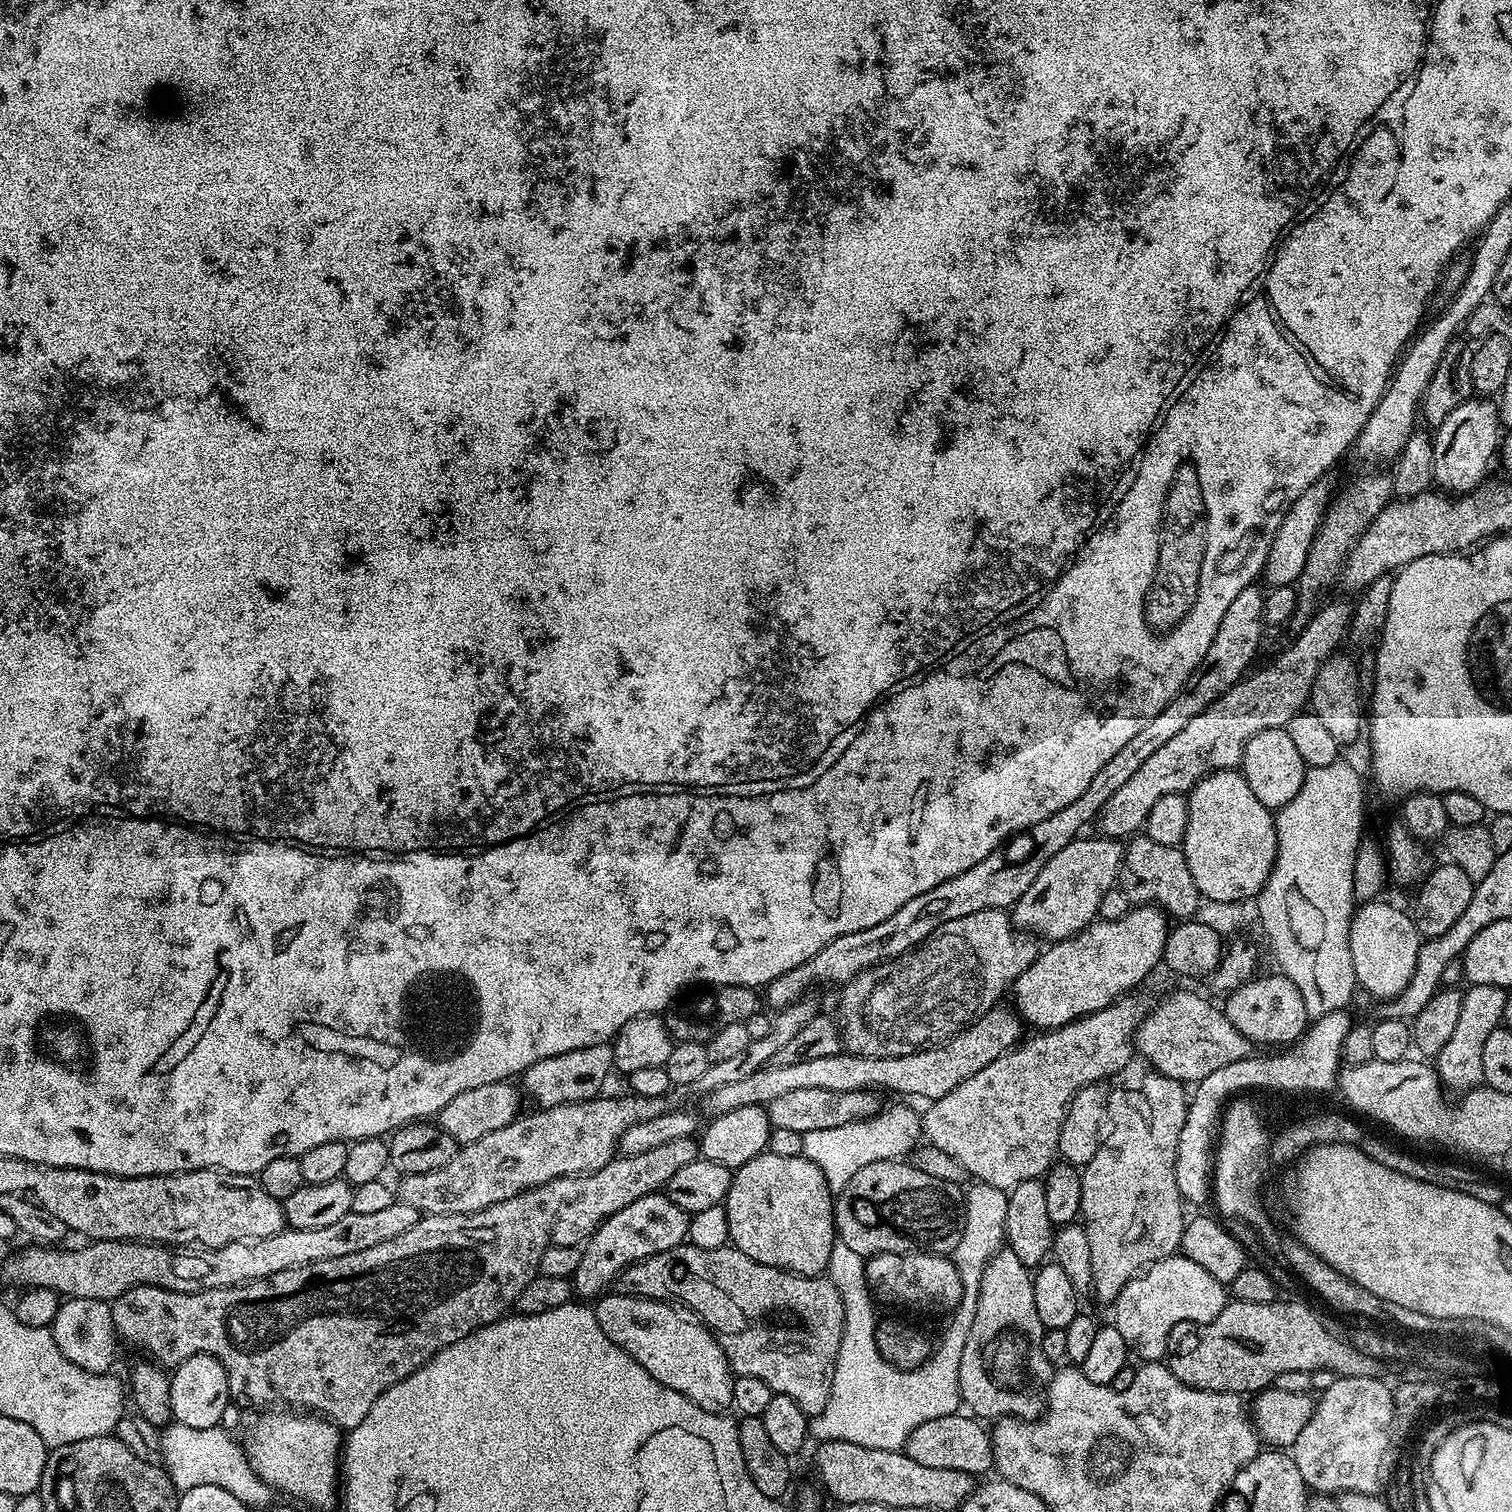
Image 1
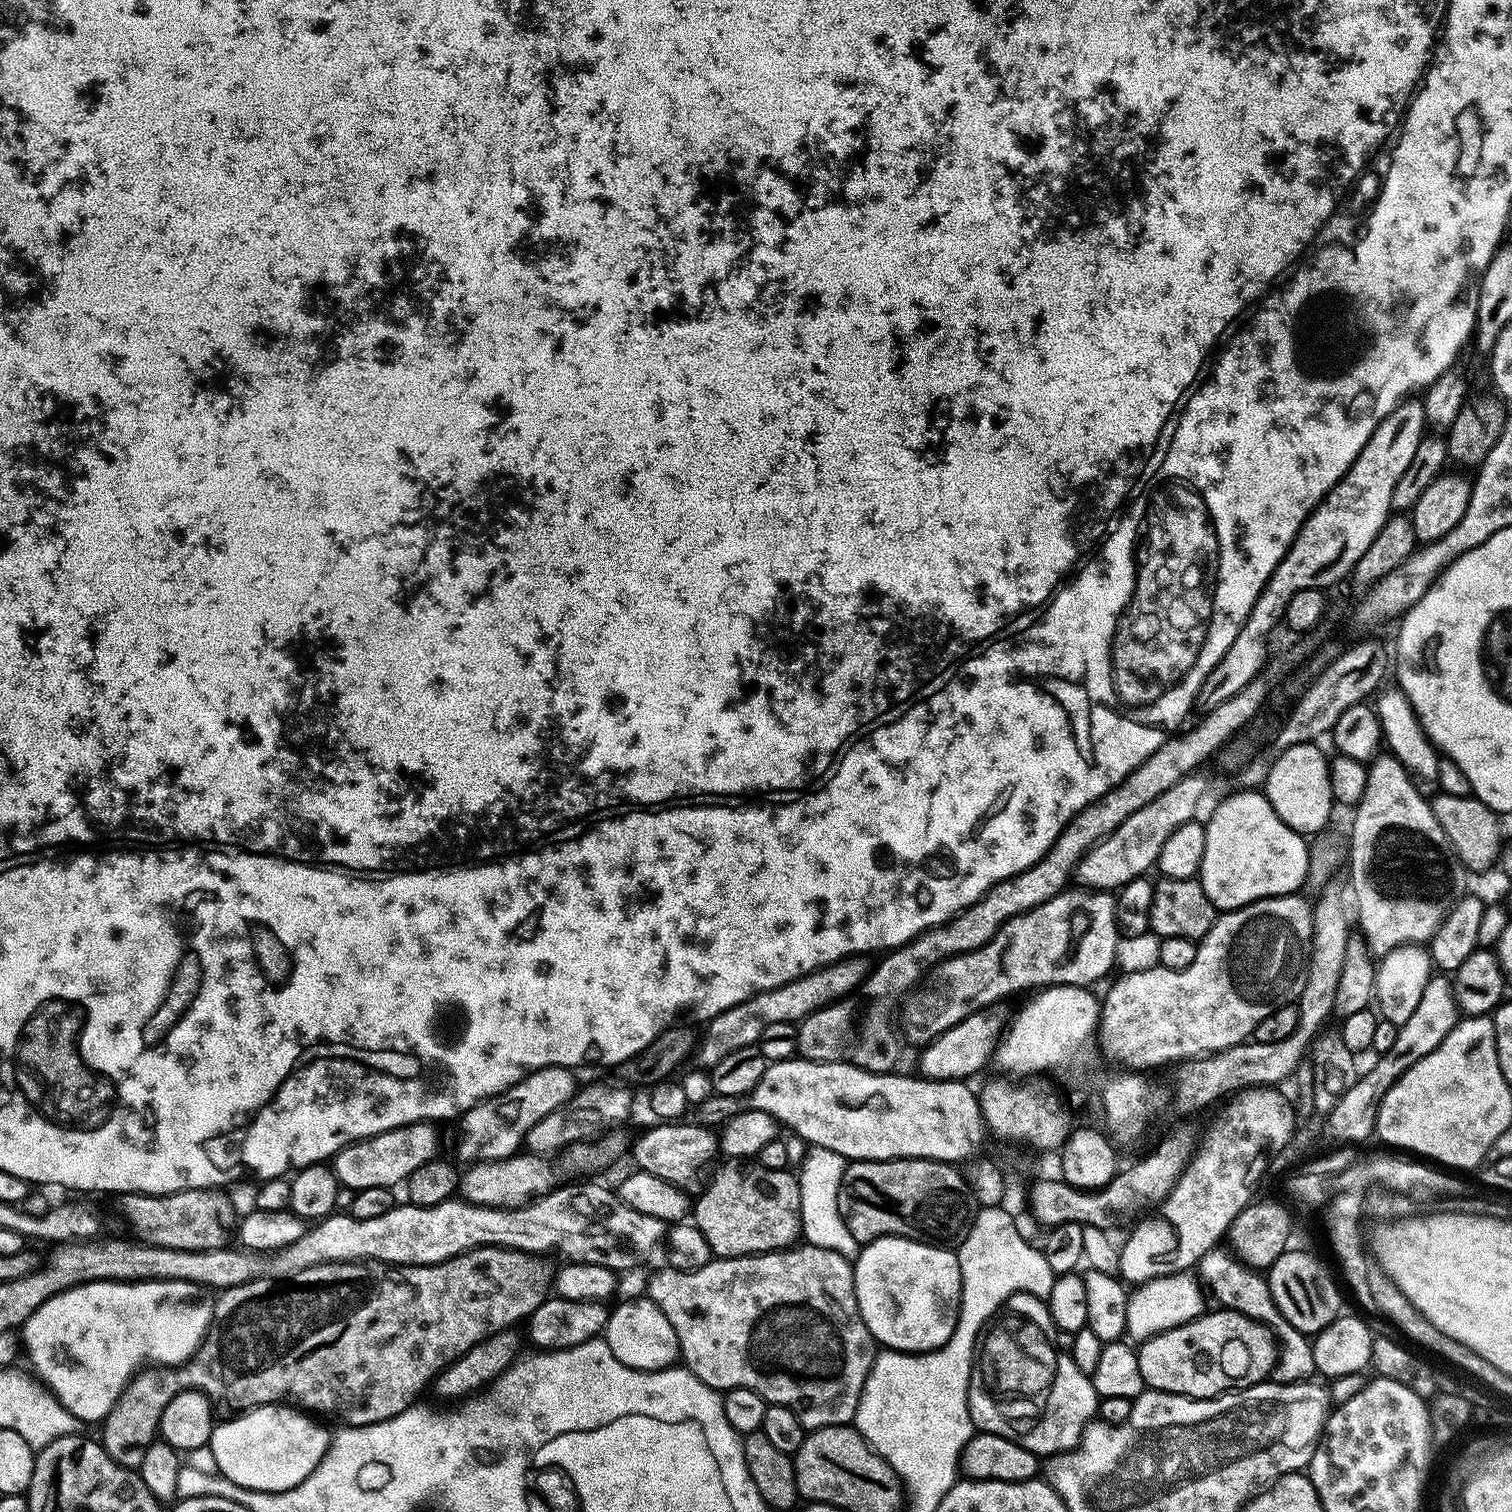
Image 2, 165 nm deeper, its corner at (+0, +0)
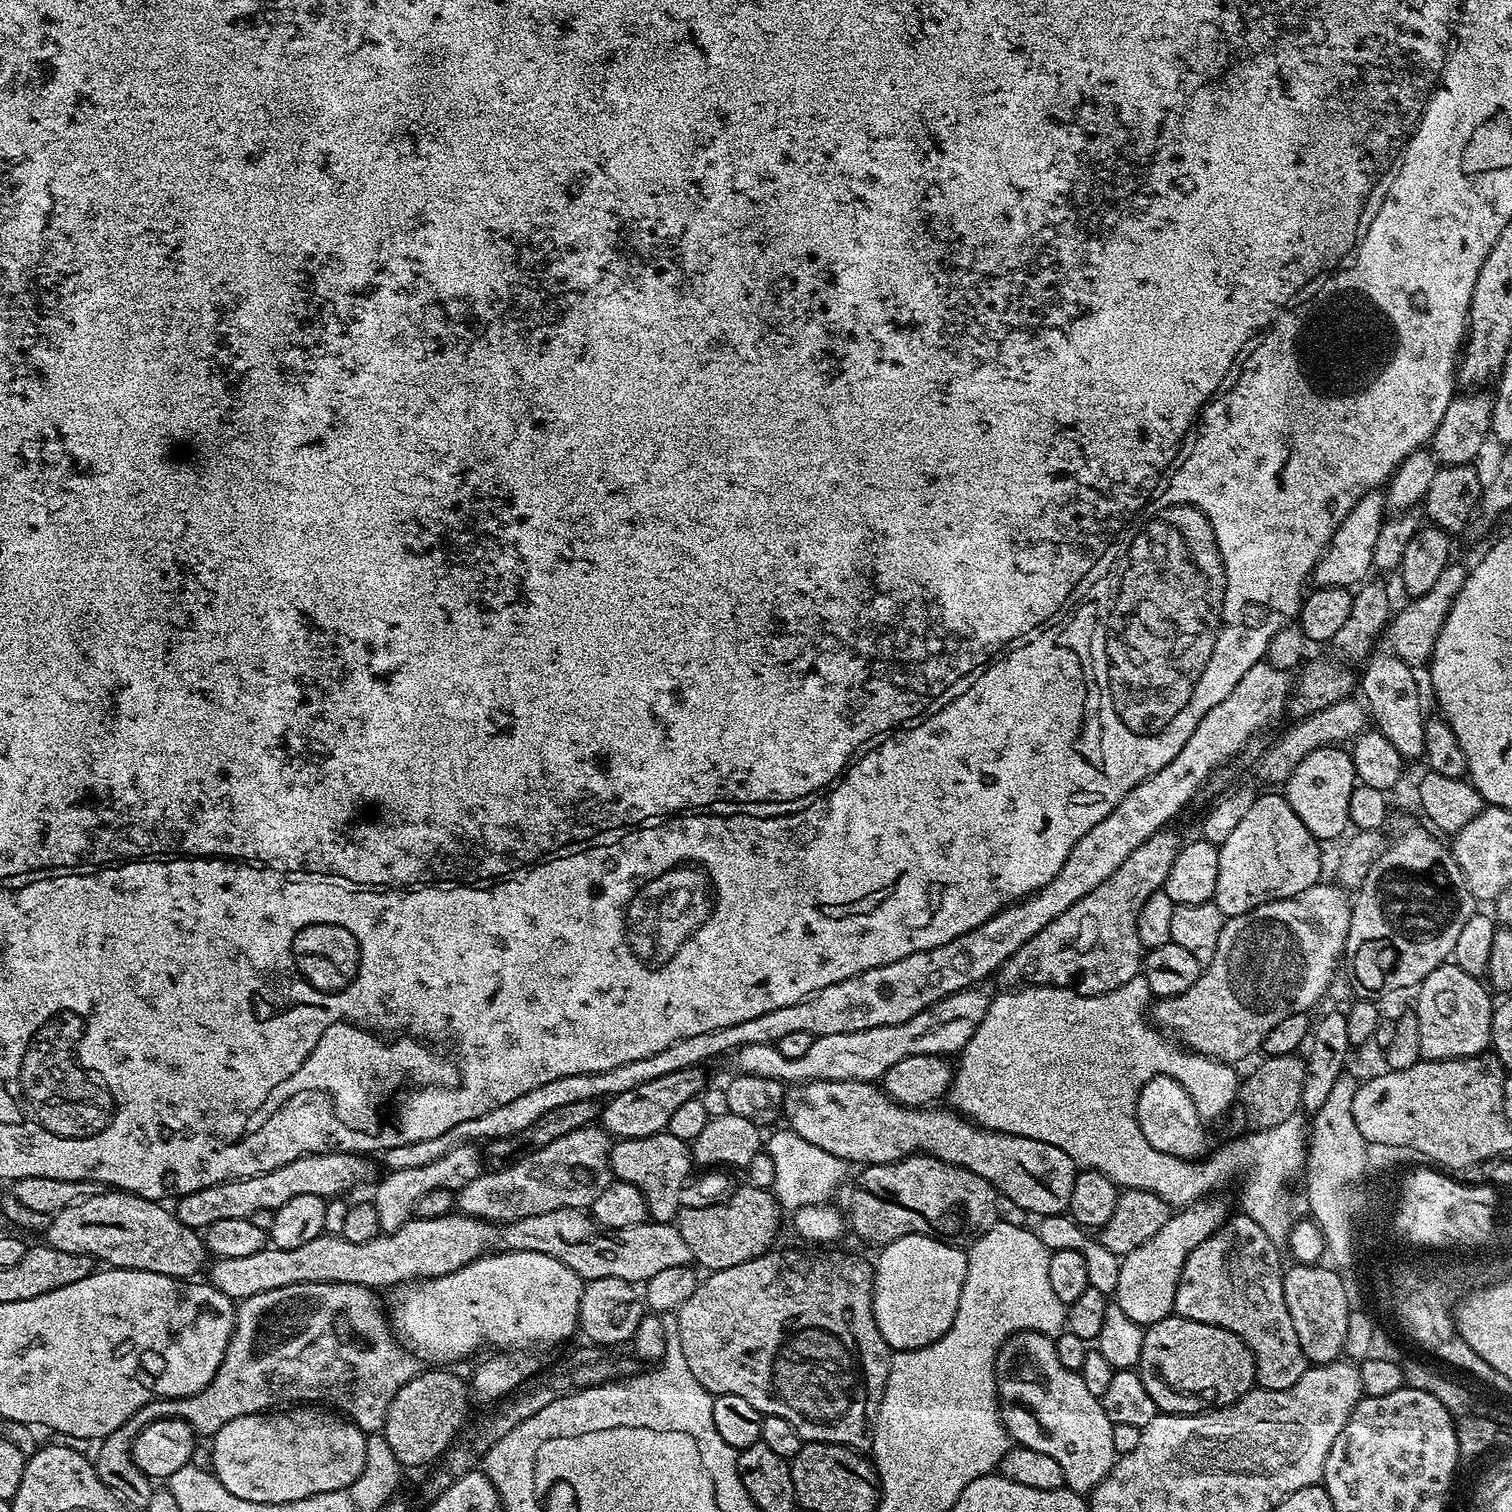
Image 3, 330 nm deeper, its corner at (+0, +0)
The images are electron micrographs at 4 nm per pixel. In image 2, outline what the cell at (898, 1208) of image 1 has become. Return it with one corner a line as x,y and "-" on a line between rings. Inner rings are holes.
903,1159
903,1160
858,1160
858,1166
847,1165
844,1177
854,1184
854,1176
912,1176
914,1180
904,1186
886,1186
880,1190
866,1192
862,1205
877,1212
888,1213
910,1230
908,1237
920,1240
923,1244
935,1244
941,1248
955,1249
970,1234
970,1226
974,1222
978,1205
968,1184
964,1180
963,1171
951,1163
936,1160

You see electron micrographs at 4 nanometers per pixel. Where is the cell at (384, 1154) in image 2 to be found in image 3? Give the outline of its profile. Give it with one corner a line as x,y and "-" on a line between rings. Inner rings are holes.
311,1152
309,1156
294,1158
286,1166
278,1166
258,1176
239,1176
237,1180
224,1180
202,1190
179,1197
174,1214
187,1228
203,1230
222,1218
250,1218
258,1210
275,1212
286,1206
298,1194
314,1194
325,1198
343,1197
351,1188
359,1186
372,1176
372,1164
367,1155
358,1152

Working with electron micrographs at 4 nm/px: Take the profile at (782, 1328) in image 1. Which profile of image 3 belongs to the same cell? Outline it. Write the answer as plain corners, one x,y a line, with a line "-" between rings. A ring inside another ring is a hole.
788,1248
785,1252
776,1251
769,1250
738,1266
708,1272
705,1280
703,1277
697,1283
694,1294
690,1294
690,1298
686,1298
686,1302
675,1309
677,1336
681,1339
681,1355
686,1358
686,1366
690,1366
690,1374
694,1374
694,1378
698,1378
698,1382
702,1382
702,1386
713,1397
738,1394
738,1398
746,1398
746,1402
750,1402
750,1406
754,1406
754,1410
758,1410
761,1416
786,1418
786,1422
790,1422
790,1426
798,1430
801,1441
809,1444
841,1444
857,1450
867,1449
890,1370
890,1349
878,1330
878,1322
872,1309
873,1265
869,1261
867,1264
860,1256
847,1256
844,1252
799,1252
796,1248

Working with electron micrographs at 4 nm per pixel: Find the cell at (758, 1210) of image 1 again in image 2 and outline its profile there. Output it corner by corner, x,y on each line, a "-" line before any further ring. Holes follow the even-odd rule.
732,1158
726,1163
729,1164
717,1170
712,1185
694,1200
694,1223
698,1230
702,1230
713,1257
750,1256
758,1252
779,1252
793,1247
802,1236
797,1177
788,1170
763,1168
758,1162
741,1162

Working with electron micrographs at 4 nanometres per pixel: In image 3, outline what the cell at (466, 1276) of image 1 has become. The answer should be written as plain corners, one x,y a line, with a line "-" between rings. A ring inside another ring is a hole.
291,1284
239,1301
235,1305
236,1325
228,1349
212,1381
193,1396
178,1396
175,1400
157,1398
146,1406
135,1409
121,1428
99,1441
97,1448
100,1449
94,1455
98,1478
102,1478
104,1485
129,1505
148,1504
154,1484
136,1465
132,1457
132,1444
145,1426
167,1416
180,1416
201,1437
211,1438
218,1429
226,1426
226,1422
234,1422
234,1418
253,1416
255,1412
268,1412
277,1406
287,1405
284,1404
287,1400
296,1400
292,1402
315,1402
327,1406
358,1425
365,1434
379,1433
386,1422
390,1404
394,1402
394,1394
398,1394
398,1390
402,1390
406,1382
418,1375
422,1364
398,1339
390,1320
388,1325
376,1296
379,1295
373,1289
361,1284
-
347,1336
357,1336
364,1344
343,1344
340,1340

